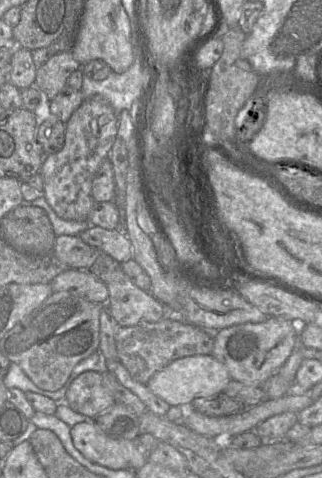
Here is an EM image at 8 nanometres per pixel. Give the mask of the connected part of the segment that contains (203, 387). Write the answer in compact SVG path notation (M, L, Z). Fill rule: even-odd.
M211 354L183 357L155 373L146 386L170 406L191 405L197 398L214 396L224 391L231 377L226 367Z

